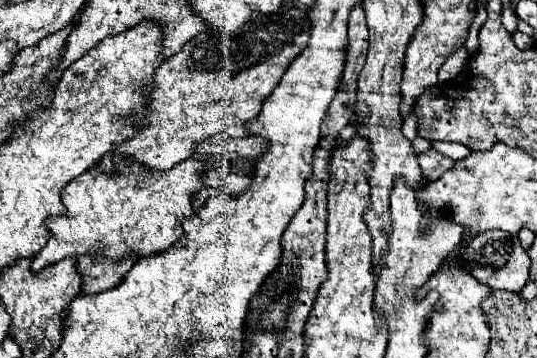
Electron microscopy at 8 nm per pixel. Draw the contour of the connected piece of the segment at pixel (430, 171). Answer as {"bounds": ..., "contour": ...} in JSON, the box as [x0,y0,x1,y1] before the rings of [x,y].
{"bounds":[417,150,453,182],"contour":[[[427,150],[425,154],[419,154],[417,162],[419,162],[423,178],[427,182],[439,180],[449,168],[453,168],[453,160],[443,156],[443,154],[439,154],[439,152],[435,152],[435,150]]]}

